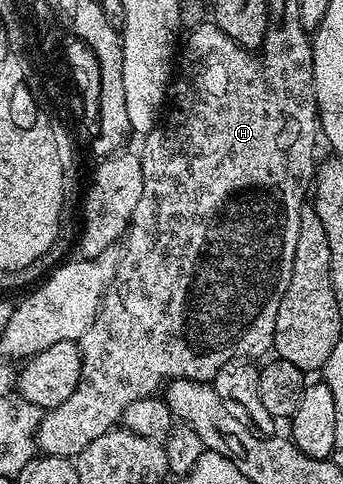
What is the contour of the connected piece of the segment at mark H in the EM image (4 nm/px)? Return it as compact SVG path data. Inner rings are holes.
M213 22L199 25L186 40L184 37L183 47L179 52L179 71L172 81L171 91L167 96L167 107L159 123L150 132L144 133L145 145L139 148L143 166L143 194L139 194L139 206L135 206L135 214L129 221L127 239L124 241L121 254L121 265L101 302L95 322L91 322L91 326L81 335L79 341L81 350L79 386L75 386L75 394L71 394L71 398L67 398L63 406L55 406L46 411L42 415L41 425L37 428L37 447L44 455L75 458L83 450L87 450L87 446L91 446L95 438L110 431L120 421L127 406L131 406L131 402L139 402L139 398L154 395L166 382L171 380L209 382L215 374L219 374L224 364L231 364L234 360L242 358L257 358L253 356L261 356L265 351L269 352L272 349L276 314L283 300L283 294L291 282L300 214L307 206L307 197L314 187L319 167L317 136L319 140L319 117L313 85L312 39L308 42L264 42L259 54L254 54L234 43L232 38Z

